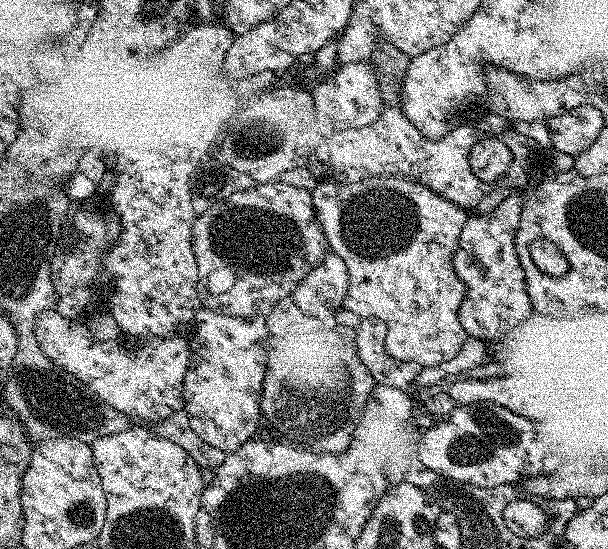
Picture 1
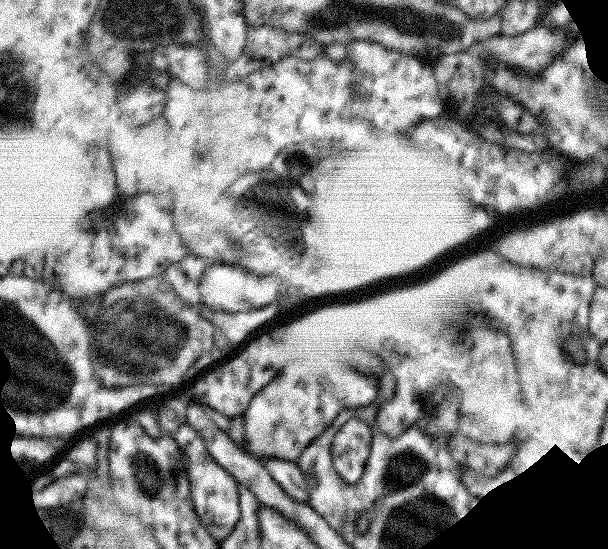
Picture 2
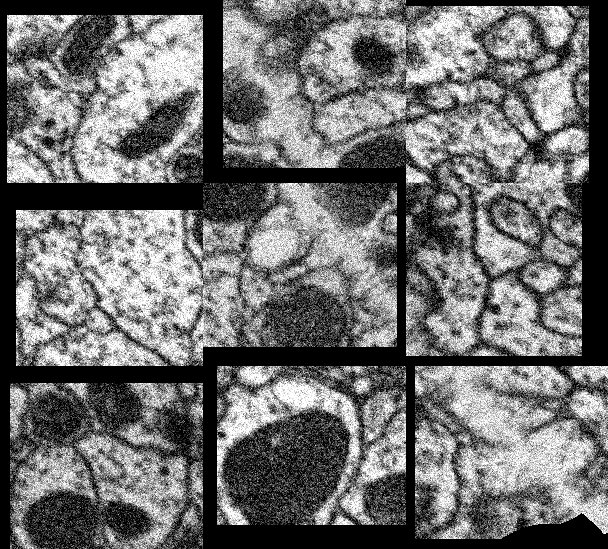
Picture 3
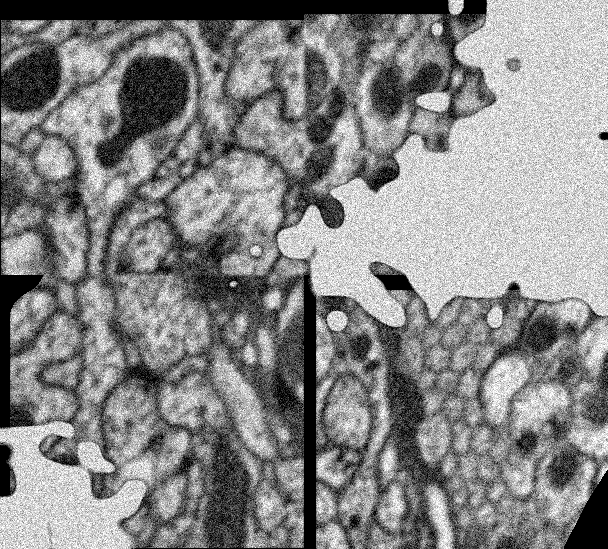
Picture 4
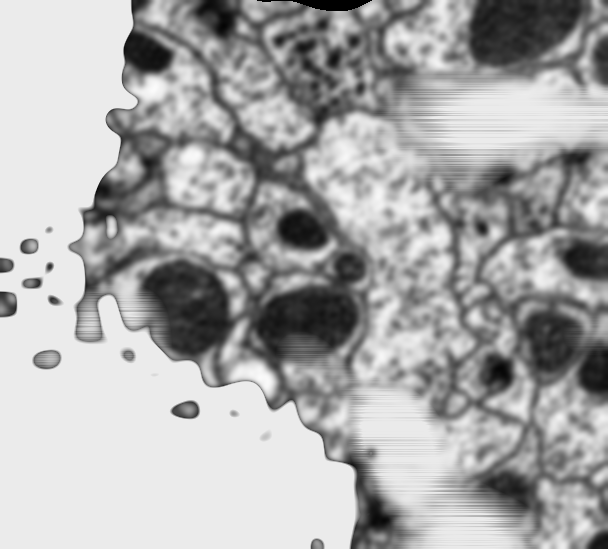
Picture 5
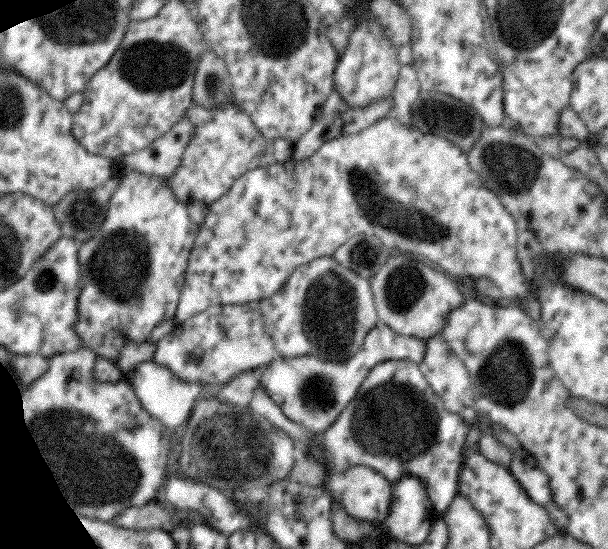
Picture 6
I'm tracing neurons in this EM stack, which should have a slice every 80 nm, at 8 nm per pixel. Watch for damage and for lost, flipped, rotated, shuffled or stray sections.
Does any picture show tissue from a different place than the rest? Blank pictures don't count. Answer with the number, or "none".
4

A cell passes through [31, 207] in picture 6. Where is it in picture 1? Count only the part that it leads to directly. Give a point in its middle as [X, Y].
[64, 504]

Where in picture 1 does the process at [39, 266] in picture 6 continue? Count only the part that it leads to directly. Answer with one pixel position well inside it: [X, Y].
[154, 489]

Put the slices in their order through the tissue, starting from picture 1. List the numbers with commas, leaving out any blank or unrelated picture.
1, 2, 5, 3, 6

